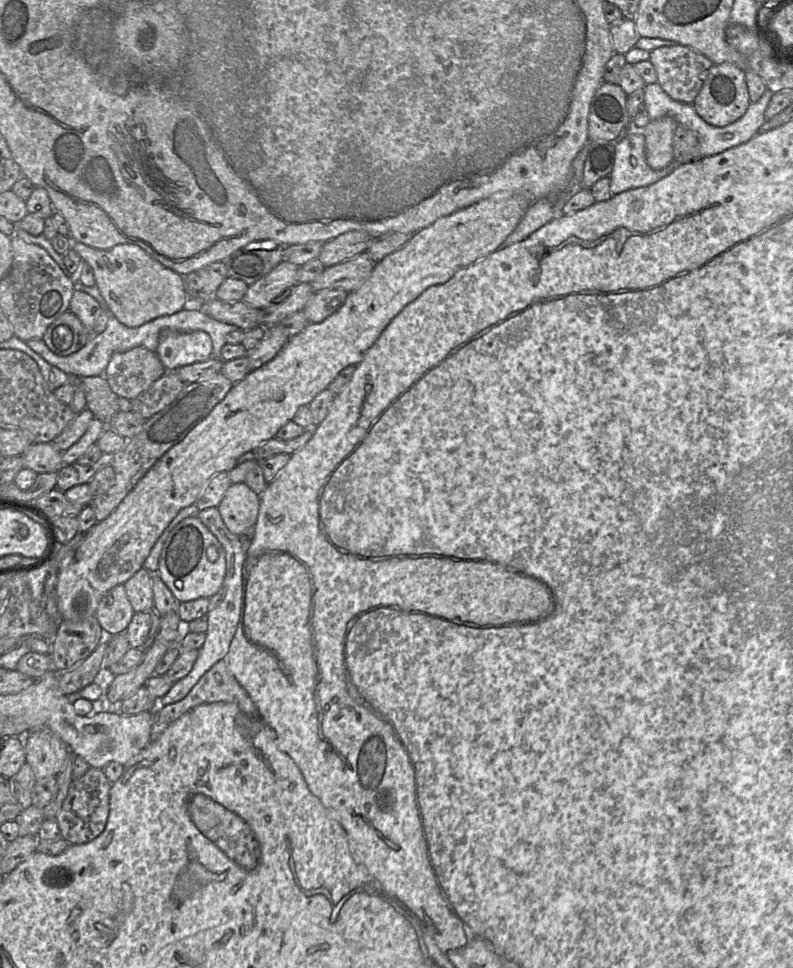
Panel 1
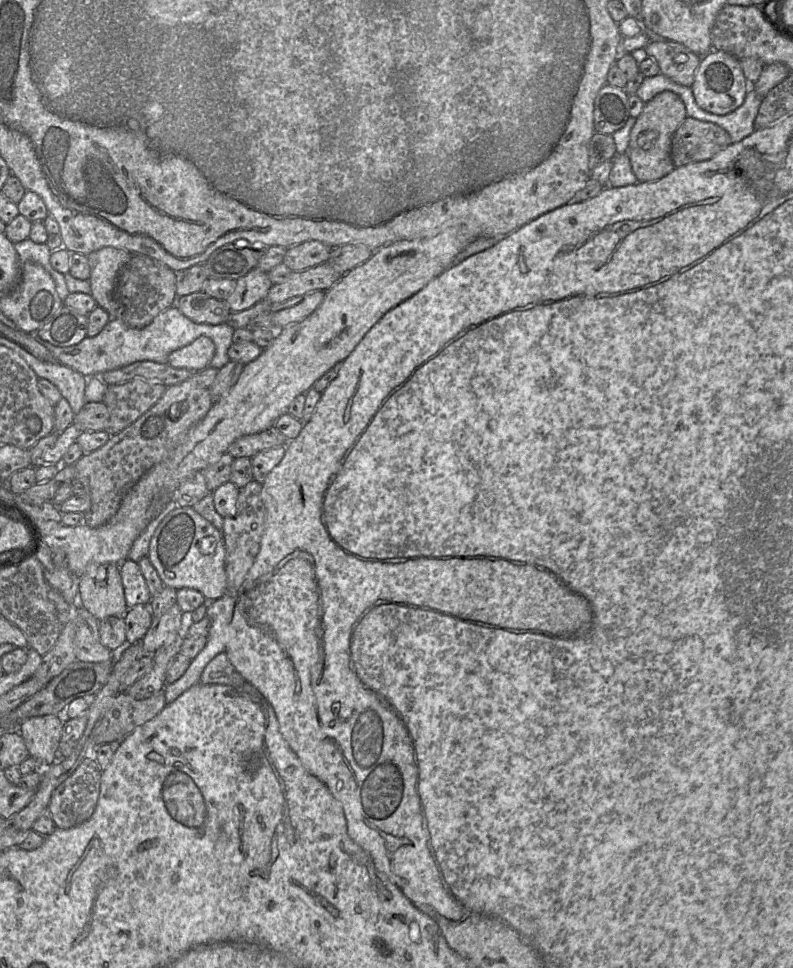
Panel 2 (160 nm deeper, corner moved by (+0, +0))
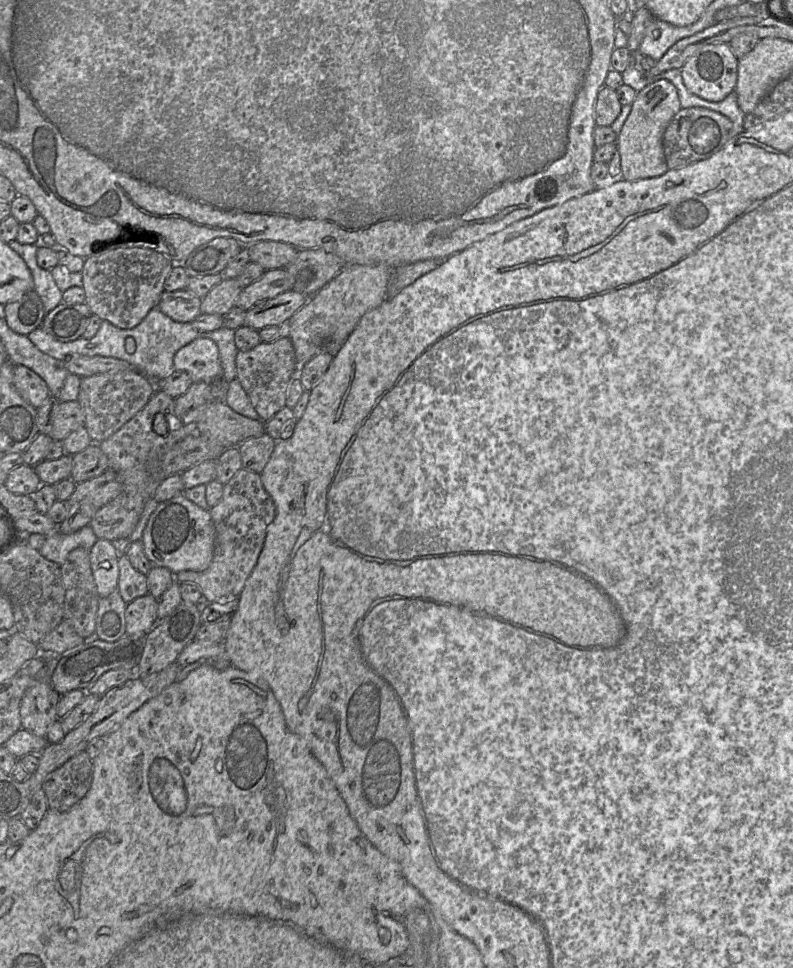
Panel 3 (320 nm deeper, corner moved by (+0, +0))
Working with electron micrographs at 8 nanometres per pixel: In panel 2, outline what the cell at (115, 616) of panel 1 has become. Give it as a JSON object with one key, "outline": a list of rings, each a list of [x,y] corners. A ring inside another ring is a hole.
{"outline":[[[91,565],[79,578],[78,603],[99,621],[110,616],[125,618],[128,607],[119,565]]]}

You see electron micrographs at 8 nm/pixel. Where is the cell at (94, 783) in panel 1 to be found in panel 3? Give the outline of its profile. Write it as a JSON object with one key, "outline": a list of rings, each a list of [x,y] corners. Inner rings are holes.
{"outline":[[[82,751],[45,778],[42,789],[48,806],[66,812],[76,805],[89,791],[93,778],[93,763]]]}

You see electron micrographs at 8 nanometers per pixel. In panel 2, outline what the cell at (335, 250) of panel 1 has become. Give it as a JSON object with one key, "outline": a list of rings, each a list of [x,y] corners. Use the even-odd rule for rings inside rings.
{"outline":[[[306,241],[288,248],[283,263],[292,271],[303,271],[329,261],[332,249],[320,241]]]}

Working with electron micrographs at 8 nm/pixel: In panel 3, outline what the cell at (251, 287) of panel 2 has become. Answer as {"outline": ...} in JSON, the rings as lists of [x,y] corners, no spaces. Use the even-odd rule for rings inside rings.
{"outline":[[[234,278],[222,280],[202,298],[201,314],[222,316],[228,313],[233,307],[236,307],[236,301],[242,289]]]}

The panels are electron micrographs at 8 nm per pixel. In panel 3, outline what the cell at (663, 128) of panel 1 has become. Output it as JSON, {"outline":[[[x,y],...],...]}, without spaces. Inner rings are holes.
{"outline":[[[662,79],[650,83],[637,93],[631,112],[616,139],[621,156],[621,178],[642,180],[654,178],[669,169],[663,148],[663,136],[673,117],[681,109],[676,87]]]}

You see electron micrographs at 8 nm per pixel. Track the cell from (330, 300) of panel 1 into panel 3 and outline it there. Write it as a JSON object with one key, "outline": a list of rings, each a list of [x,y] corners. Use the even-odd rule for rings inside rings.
{"outline":[[[290,290],[258,302],[246,311],[244,326],[257,331],[269,326],[284,328],[293,314],[307,303],[309,297],[311,296]]]}

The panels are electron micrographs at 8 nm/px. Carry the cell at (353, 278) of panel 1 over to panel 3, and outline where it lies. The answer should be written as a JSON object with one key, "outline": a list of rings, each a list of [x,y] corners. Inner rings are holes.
{"outline":[[[286,268],[266,270],[260,279],[242,289],[236,307],[247,311],[258,302],[292,290],[293,284],[294,279]]]}

